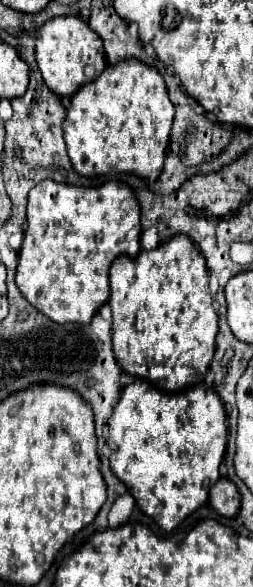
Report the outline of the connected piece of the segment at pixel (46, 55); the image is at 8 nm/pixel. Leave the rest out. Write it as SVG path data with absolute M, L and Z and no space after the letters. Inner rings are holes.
M54 17L46 21L36 37L36 61L44 83L58 97L72 97L80 85L92 83L104 69L106 57L100 35L94 33L80 17Z

